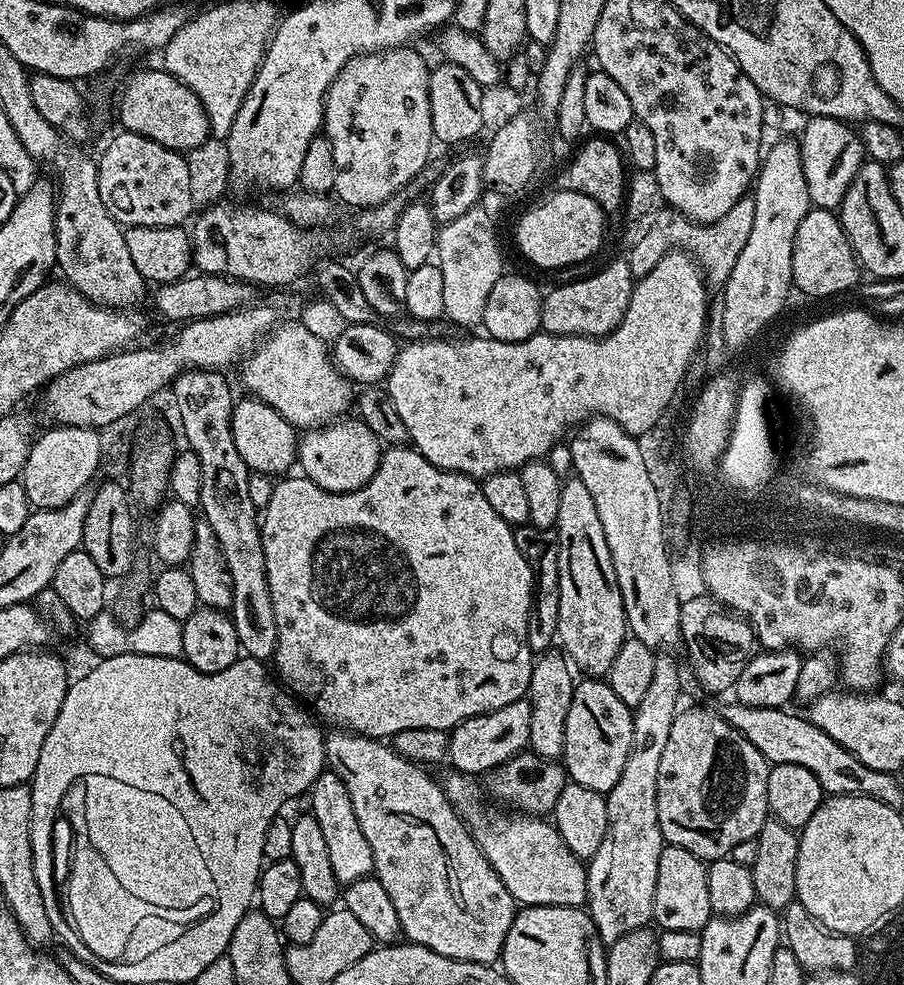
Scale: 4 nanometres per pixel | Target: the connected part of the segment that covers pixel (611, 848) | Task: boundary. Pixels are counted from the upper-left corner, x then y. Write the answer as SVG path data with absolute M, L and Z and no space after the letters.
M672 654L657 655L654 662L654 678L650 678L650 687L646 690L645 697L642 698L642 702L638 702L638 706L632 713L632 745L630 746L630 754L626 758L626 766L622 766L622 778L618 778L618 782L614 782L614 786L606 794L606 838L602 838L602 846L598 846L598 854L594 854L592 859L587 861L586 864L588 870L586 911L591 916L596 932L605 946L618 942L618 938L622 938L622 934L630 934L630 930L647 928L653 923L654 886L658 886L658 858L662 858L662 850L666 847L664 835L658 826L658 806L656 805L658 802L658 765L662 763L662 750L666 750L666 738L670 738L670 726L674 722L678 709L681 707L681 704L679 704L680 668L676 665L676 660L672 657Z

